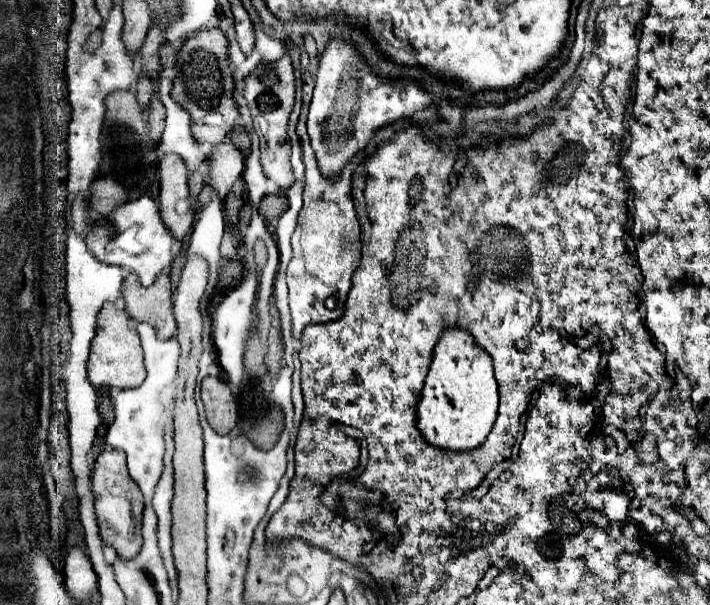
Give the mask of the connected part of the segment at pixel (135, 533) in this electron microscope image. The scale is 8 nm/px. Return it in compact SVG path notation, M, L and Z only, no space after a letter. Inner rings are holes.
M112 449L112 451L102 451L98 455L92 471L92 495L94 495L94 509L96 509L102 541L114 547L122 559L134 559L142 547L140 527L142 527L144 501L138 485L128 475L124 451Z

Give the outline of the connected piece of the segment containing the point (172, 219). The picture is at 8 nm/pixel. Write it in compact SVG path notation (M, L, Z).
M174 153L160 157L160 213L166 227L182 243L194 223L194 199L188 189L188 167Z

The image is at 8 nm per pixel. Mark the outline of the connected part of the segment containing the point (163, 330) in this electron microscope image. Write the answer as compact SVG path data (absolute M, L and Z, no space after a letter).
M130 273L124 279L122 295L126 311L134 321L154 325L160 339L176 335L176 319L172 315L172 283L168 275L160 275L152 287L142 287L138 277Z

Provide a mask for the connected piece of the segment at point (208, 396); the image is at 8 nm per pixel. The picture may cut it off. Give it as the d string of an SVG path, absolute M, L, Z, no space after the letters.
M206 377L202 381L202 401L212 429L220 435L230 433L238 421L238 405L230 387L218 377Z

